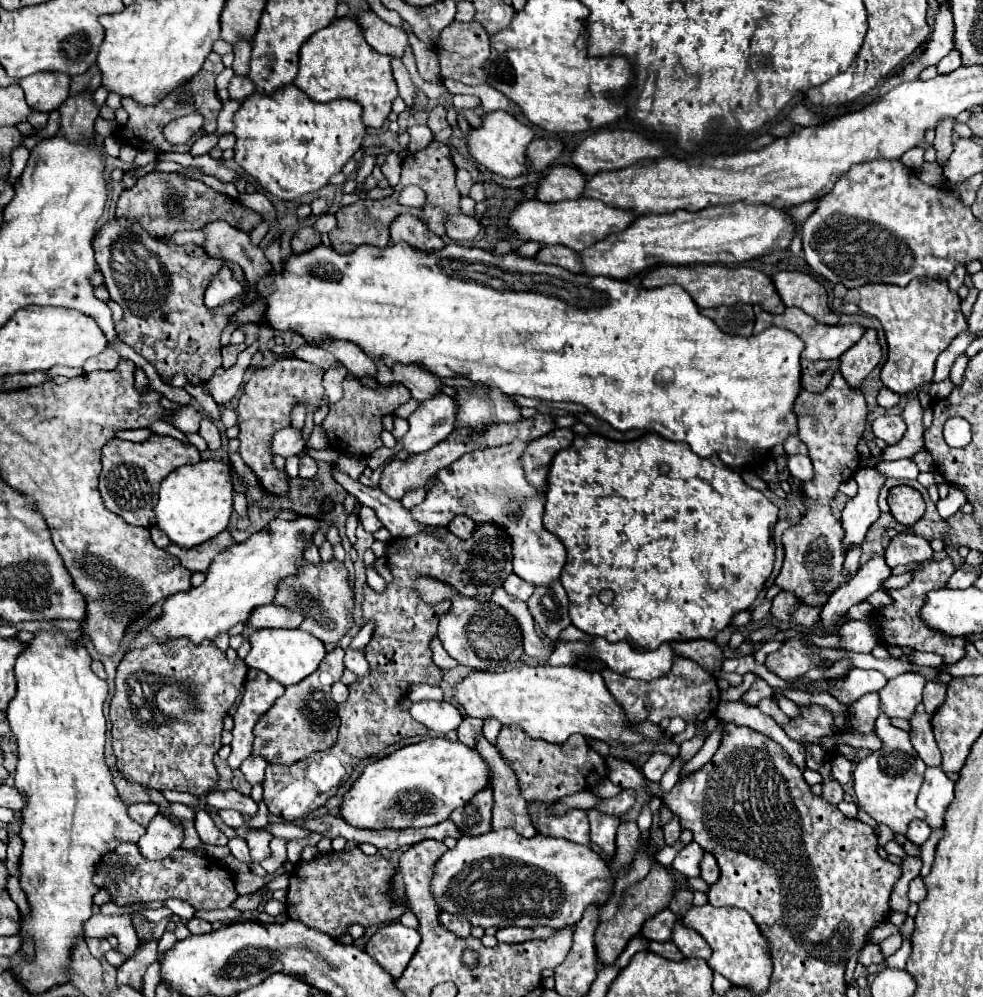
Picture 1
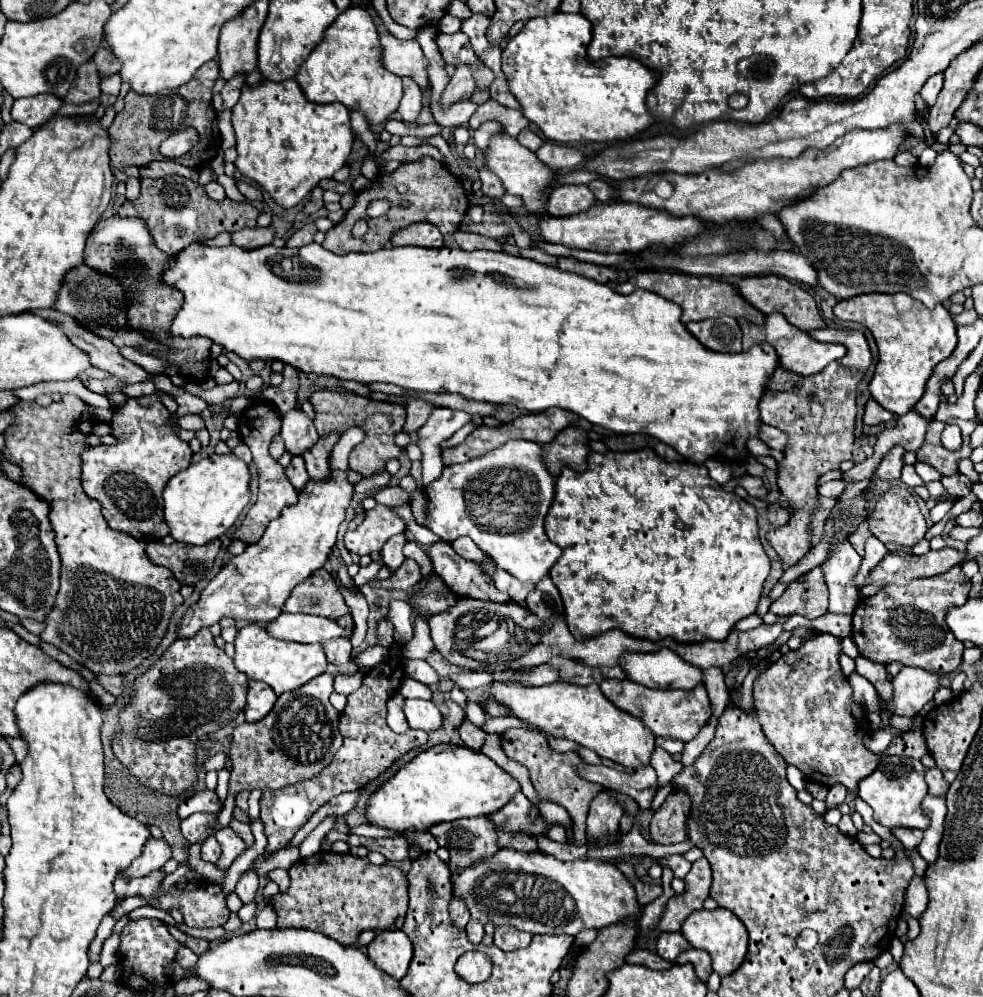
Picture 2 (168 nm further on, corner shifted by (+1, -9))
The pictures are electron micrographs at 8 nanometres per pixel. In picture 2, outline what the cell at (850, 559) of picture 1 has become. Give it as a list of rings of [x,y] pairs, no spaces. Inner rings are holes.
[[[813,568],[811,572],[801,576],[803,580],[795,580],[787,586],[787,590],[771,604],[771,612],[779,616],[801,614],[809,620],[819,618],[827,612],[827,588],[823,580],[821,568]]]

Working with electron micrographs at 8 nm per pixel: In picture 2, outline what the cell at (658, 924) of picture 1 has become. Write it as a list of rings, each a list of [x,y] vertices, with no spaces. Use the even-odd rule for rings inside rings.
[[[667,932],[667,936],[659,936],[659,944],[657,944],[657,954],[663,958],[663,960],[669,960],[669,962],[675,962],[675,958],[689,950],[691,944],[683,938],[681,932]]]

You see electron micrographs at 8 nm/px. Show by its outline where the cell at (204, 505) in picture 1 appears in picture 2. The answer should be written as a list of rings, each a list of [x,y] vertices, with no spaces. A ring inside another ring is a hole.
[[[233,452],[209,454],[207,458],[175,474],[163,492],[165,522],[171,530],[171,536],[177,542],[203,546],[225,534],[241,510],[249,504],[249,480],[249,466]]]

